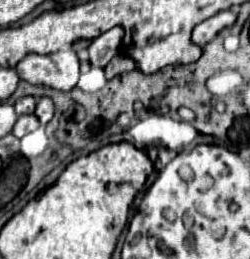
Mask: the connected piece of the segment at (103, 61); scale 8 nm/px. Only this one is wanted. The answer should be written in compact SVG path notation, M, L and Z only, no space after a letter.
M110 29L104 35L100 35L98 39L92 39L90 47L88 47L88 61L92 67L106 67L110 63L110 59L118 53L120 43L122 43L122 29Z

